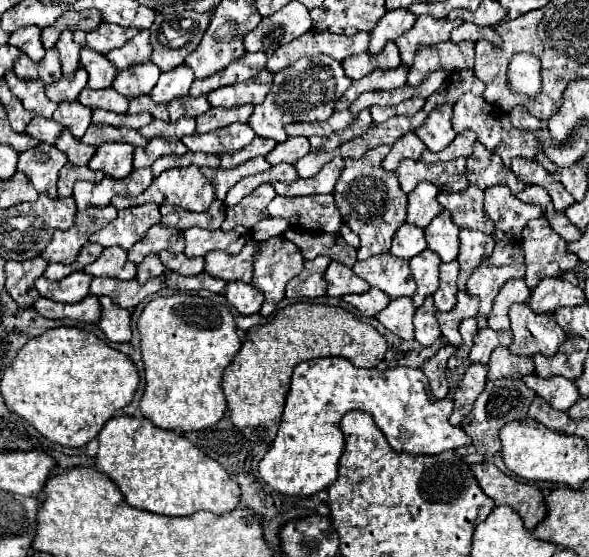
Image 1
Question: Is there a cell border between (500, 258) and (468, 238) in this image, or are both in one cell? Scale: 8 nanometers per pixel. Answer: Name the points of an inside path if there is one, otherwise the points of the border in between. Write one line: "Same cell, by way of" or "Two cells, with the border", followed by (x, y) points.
Two cells, with the border (466, 290), (466, 282), (472, 270), (475, 270), (483, 263), (494, 249), (495, 242), (492, 234)

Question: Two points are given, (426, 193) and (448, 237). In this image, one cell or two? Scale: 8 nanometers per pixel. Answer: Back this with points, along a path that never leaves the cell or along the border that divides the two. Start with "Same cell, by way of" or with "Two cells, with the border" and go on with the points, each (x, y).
Two cells, with the border (424, 229), (430, 225), (430, 222), (438, 214), (443, 212), (443, 209)

